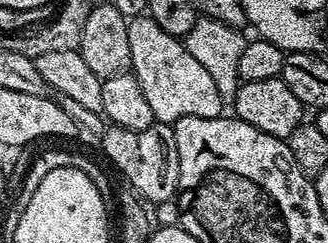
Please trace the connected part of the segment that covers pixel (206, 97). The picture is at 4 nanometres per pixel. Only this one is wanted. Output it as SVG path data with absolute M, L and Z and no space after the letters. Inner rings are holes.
M138 16L129 23L127 44L129 66L141 81L147 104L151 104L151 112L158 123L172 124L187 116L222 117L223 101L219 89L215 86L215 80L211 78L210 72L191 56L182 39L163 32L163 28L159 28L153 18Z

